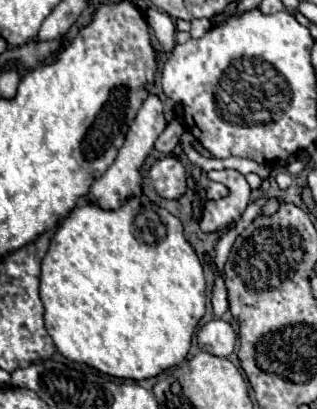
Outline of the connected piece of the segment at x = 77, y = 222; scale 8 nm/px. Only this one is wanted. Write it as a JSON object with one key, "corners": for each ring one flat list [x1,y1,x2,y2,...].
{"corners":[[138,195,138,197,126,199,126,203,120,209,114,209,114,211,106,211,106,209,98,207,96,203,84,203,84,205,78,205,70,211,70,215,54,231,54,237,50,239,48,253,42,259,40,297,42,297,44,309,46,309,46,313,44,313,46,331,52,337,56,349,66,359,86,363,86,365,90,365,90,367,106,373,106,375,112,375,112,377,140,381,140,379,156,377,160,371,168,369,168,367,174,367,174,365,178,365,186,359,194,329,200,323,200,319,204,315,204,309,206,309,206,279,204,279,204,273,202,273,200,259,196,257,192,245,184,237,184,229,182,229,180,219,174,217,172,213,168,213,164,207,154,205,148,197]]}

